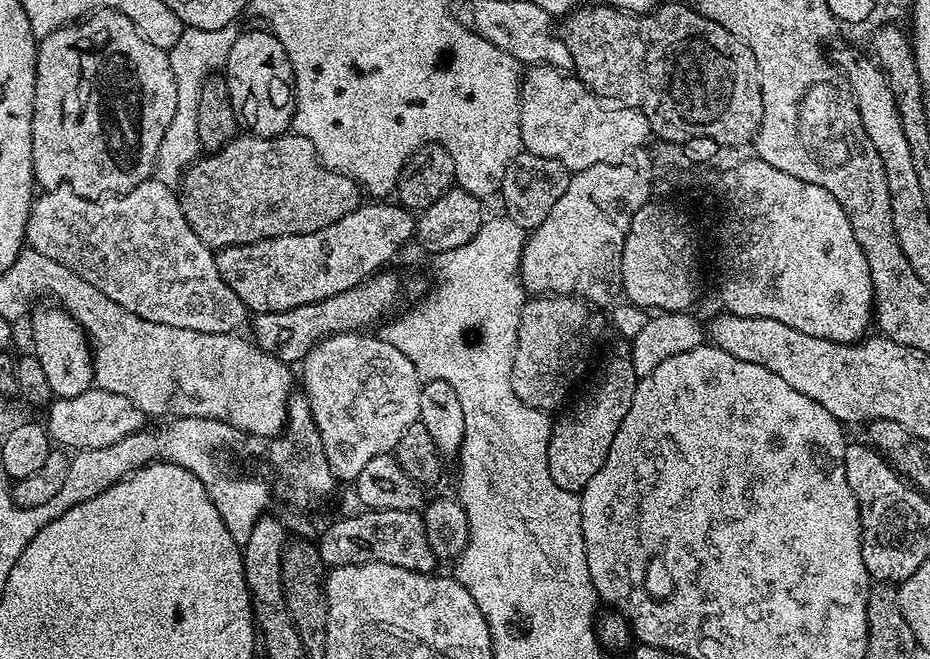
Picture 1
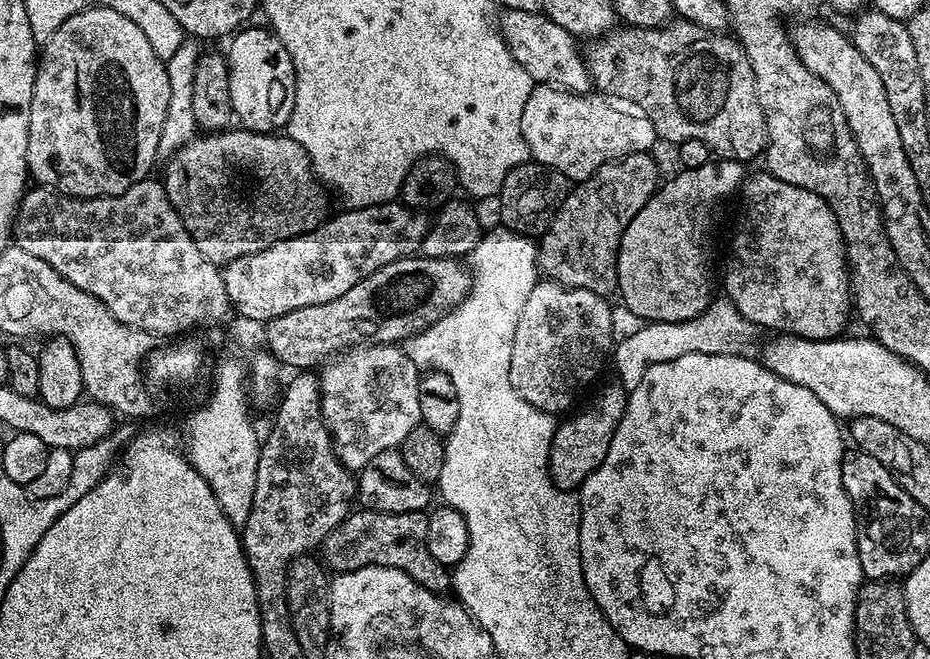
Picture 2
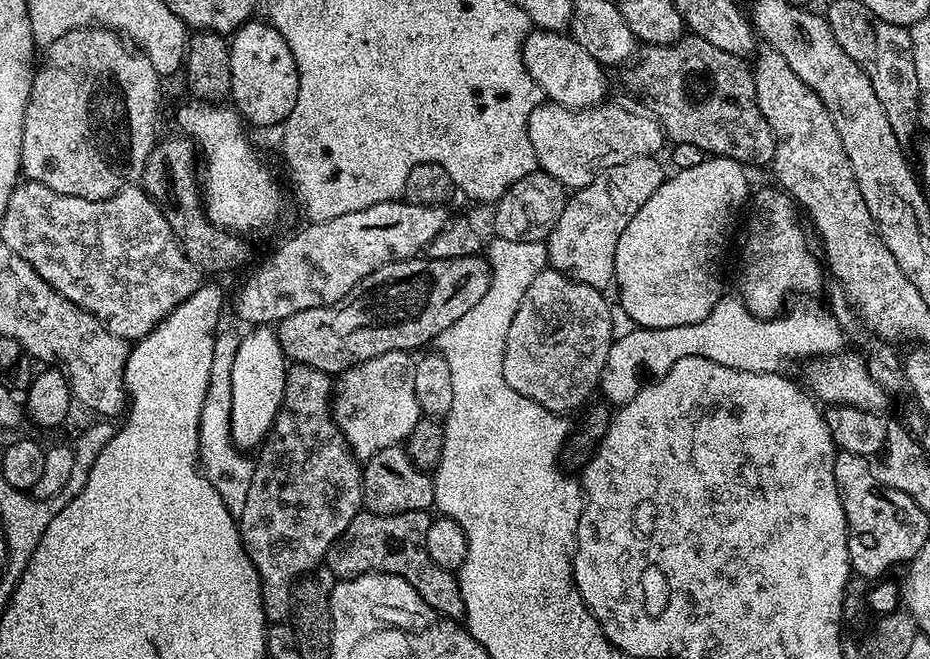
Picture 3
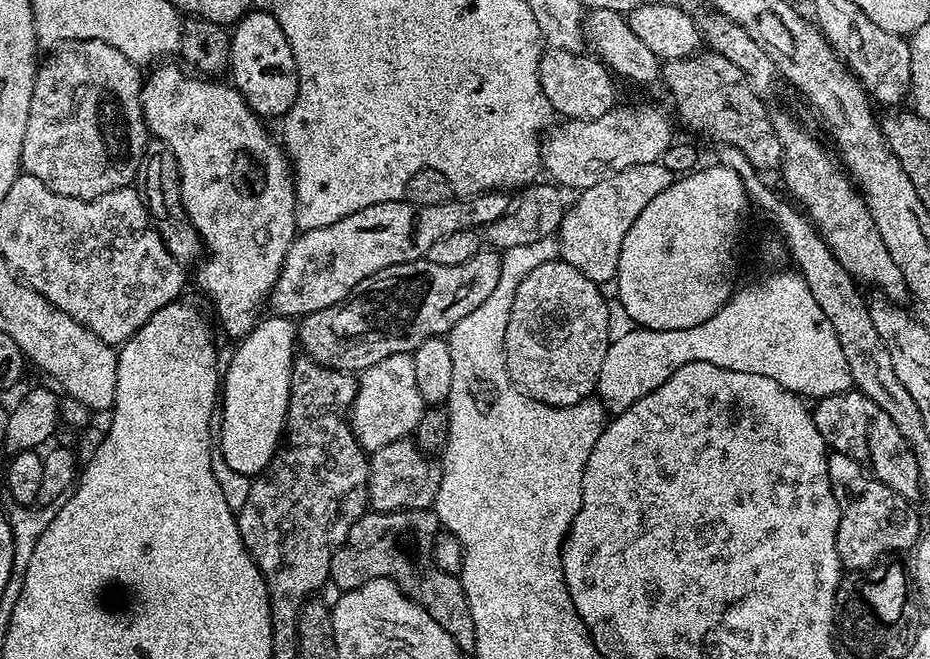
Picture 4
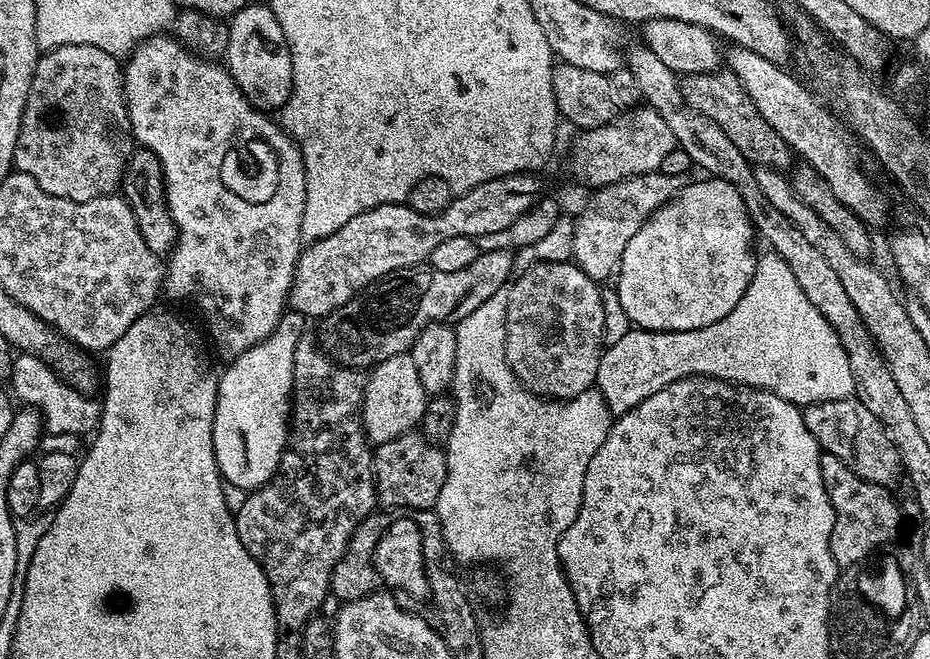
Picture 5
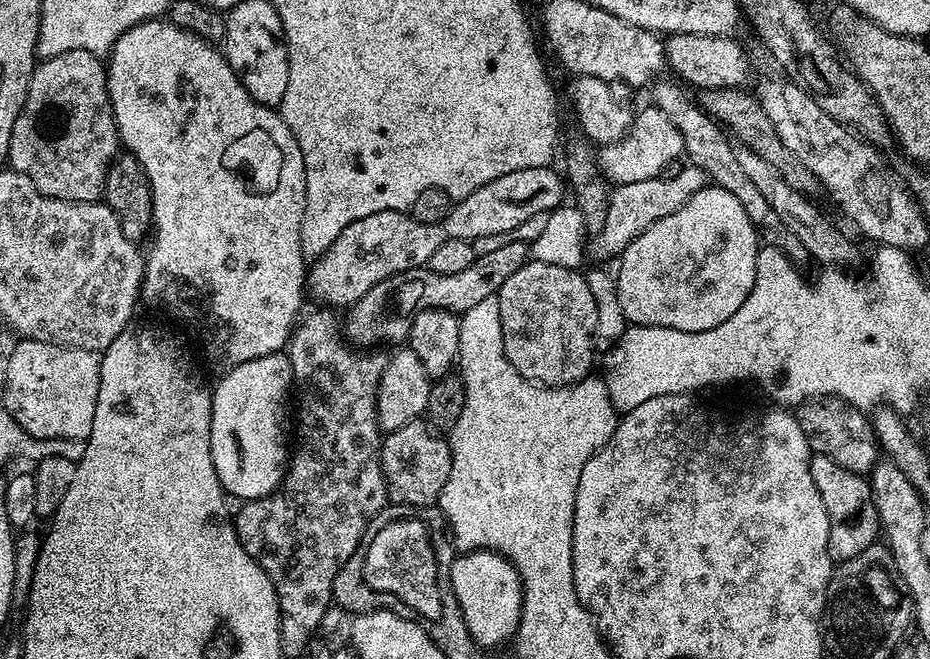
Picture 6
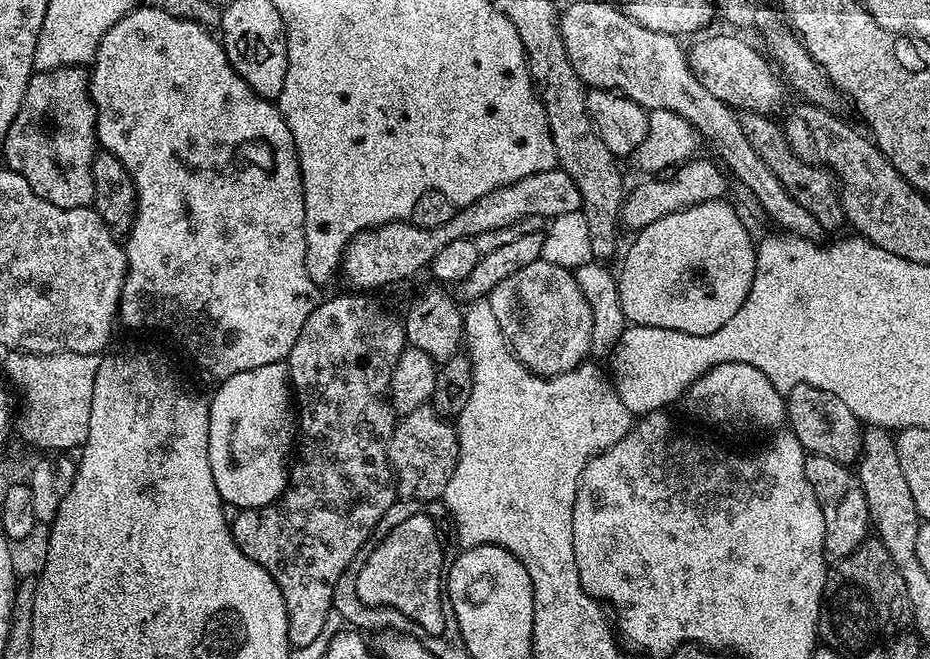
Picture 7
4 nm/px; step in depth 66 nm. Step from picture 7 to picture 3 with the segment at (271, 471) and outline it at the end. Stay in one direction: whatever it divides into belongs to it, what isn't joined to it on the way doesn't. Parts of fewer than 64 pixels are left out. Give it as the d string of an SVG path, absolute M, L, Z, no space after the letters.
M256 326L248 330L248 333L245 331L241 335L238 354L234 354L234 370L230 370L230 430L237 448L256 450L263 444L264 438L272 428L272 423L276 421L276 415L282 406L285 371L286 357L275 331L271 327Z

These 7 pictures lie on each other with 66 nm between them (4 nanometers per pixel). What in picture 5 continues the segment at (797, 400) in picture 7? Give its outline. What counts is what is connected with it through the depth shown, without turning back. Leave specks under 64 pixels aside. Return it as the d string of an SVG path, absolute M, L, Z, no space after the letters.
M859 398L846 400L823 400L817 404L809 404L803 409L806 428L814 434L824 452L834 454L834 458L842 458L846 466L850 466L864 480L875 484L892 486L896 479L901 479L902 469L900 457L892 447L884 427L870 414L870 410Z

